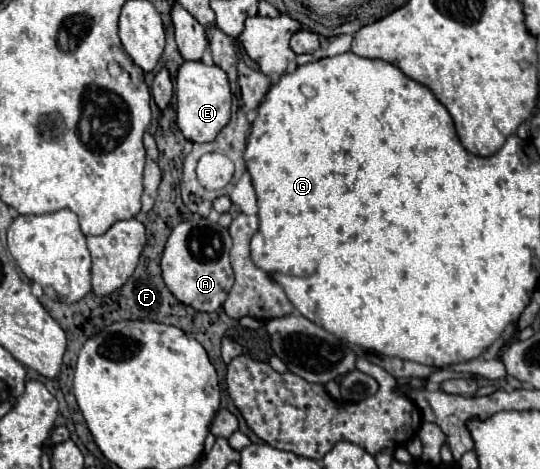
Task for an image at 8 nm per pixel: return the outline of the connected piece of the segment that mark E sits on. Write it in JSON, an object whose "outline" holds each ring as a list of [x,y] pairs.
{"outline":[[[184,61],[182,67],[178,69],[178,77],[176,77],[176,125],[180,127],[182,135],[188,141],[194,143],[210,143],[216,139],[216,135],[228,125],[230,119],[230,85],[228,85],[228,77],[226,73],[216,67],[216,65],[204,65],[202,61]]]}

